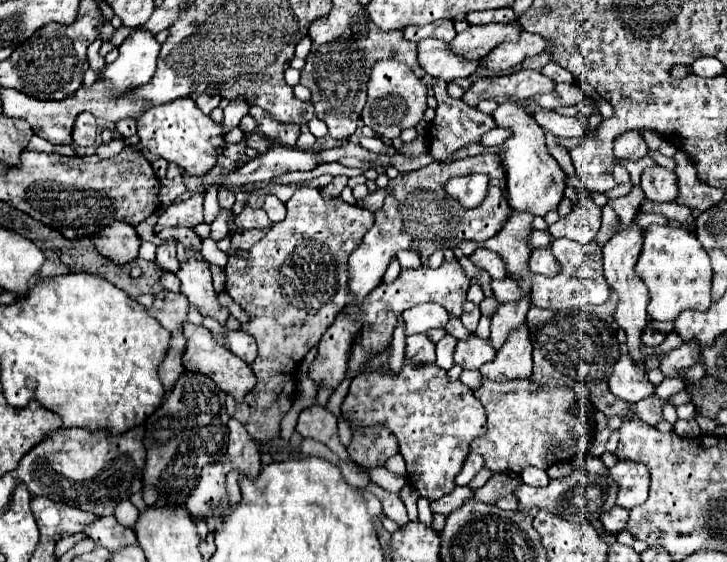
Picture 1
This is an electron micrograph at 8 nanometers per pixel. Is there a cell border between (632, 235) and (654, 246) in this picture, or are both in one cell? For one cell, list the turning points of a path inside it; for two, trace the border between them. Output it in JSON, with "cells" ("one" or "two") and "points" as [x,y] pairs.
{"cells":"two","points":[[644,230],[643,249],[635,264],[635,274],[643,280],[645,286],[649,289],[650,302],[647,308],[649,318]]}

